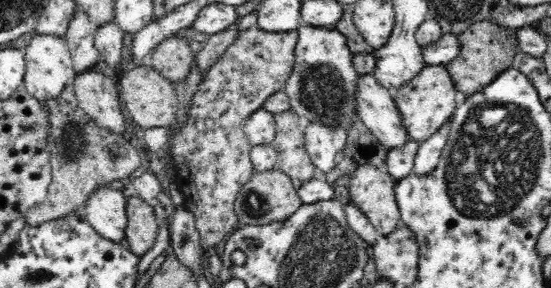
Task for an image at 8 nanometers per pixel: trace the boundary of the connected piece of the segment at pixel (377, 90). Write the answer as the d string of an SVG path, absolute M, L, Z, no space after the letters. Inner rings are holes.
M373 74L358 75L354 105L358 121L366 125L386 148L400 146L408 140L392 92L383 88Z

